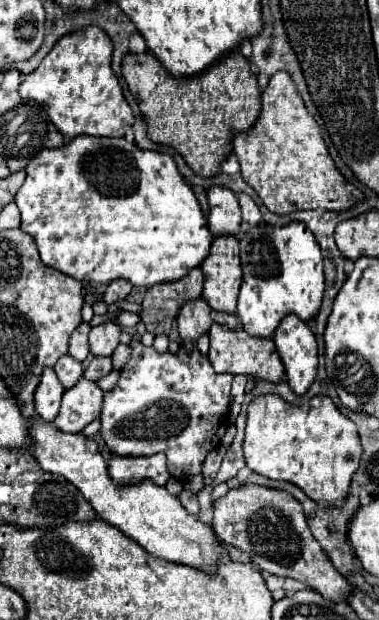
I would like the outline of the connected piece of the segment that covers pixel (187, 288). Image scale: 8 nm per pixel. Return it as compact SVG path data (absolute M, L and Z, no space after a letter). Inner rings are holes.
M193 268L185 278L169 284L155 284L143 300L141 320L151 334L169 334L181 306L189 300L199 300L203 292L203 272Z

